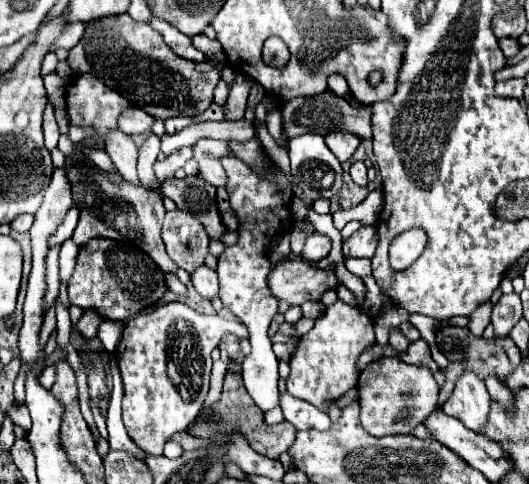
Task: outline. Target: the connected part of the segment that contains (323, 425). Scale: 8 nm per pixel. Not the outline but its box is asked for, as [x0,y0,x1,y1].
[281,392,331,430]

